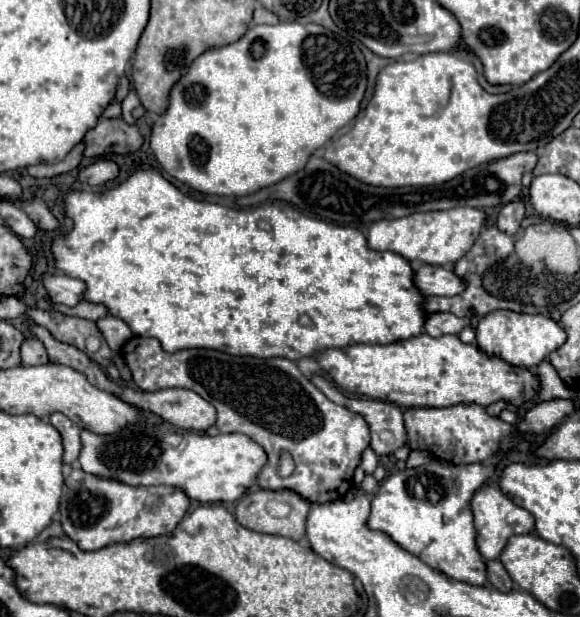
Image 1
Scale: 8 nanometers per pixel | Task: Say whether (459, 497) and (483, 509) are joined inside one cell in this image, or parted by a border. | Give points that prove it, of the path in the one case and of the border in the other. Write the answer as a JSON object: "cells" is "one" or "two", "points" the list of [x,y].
{"cells":"two","points":[[484,485],[474,494],[470,506],[472,507],[474,526],[477,530],[476,542],[478,550],[482,558],[487,561]]}

